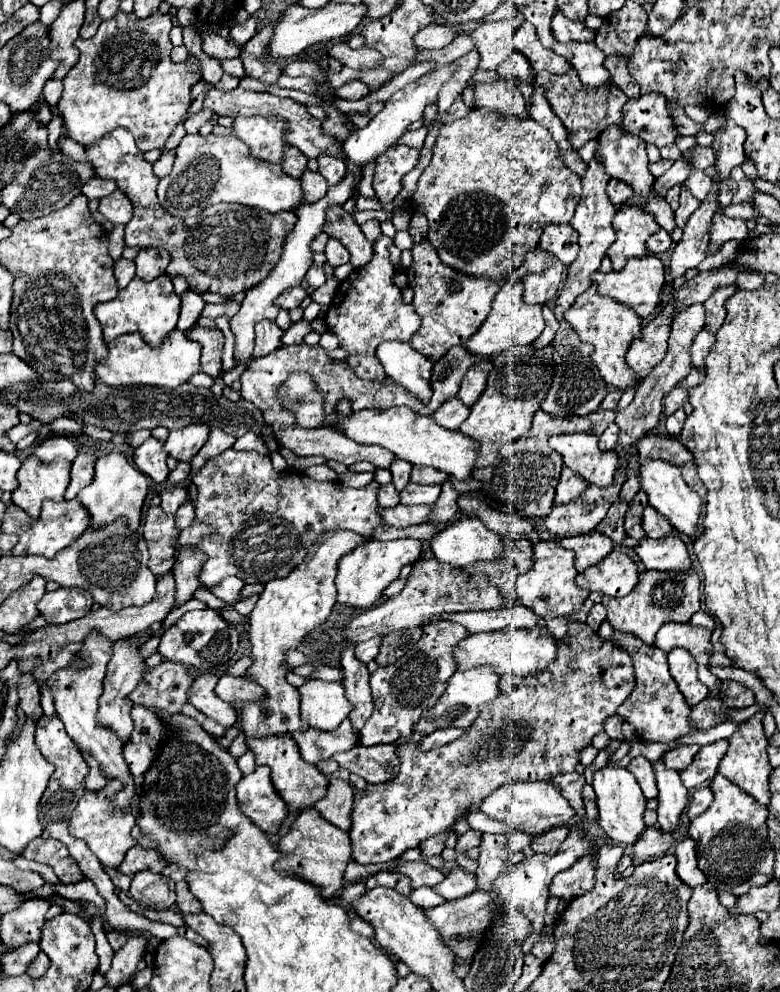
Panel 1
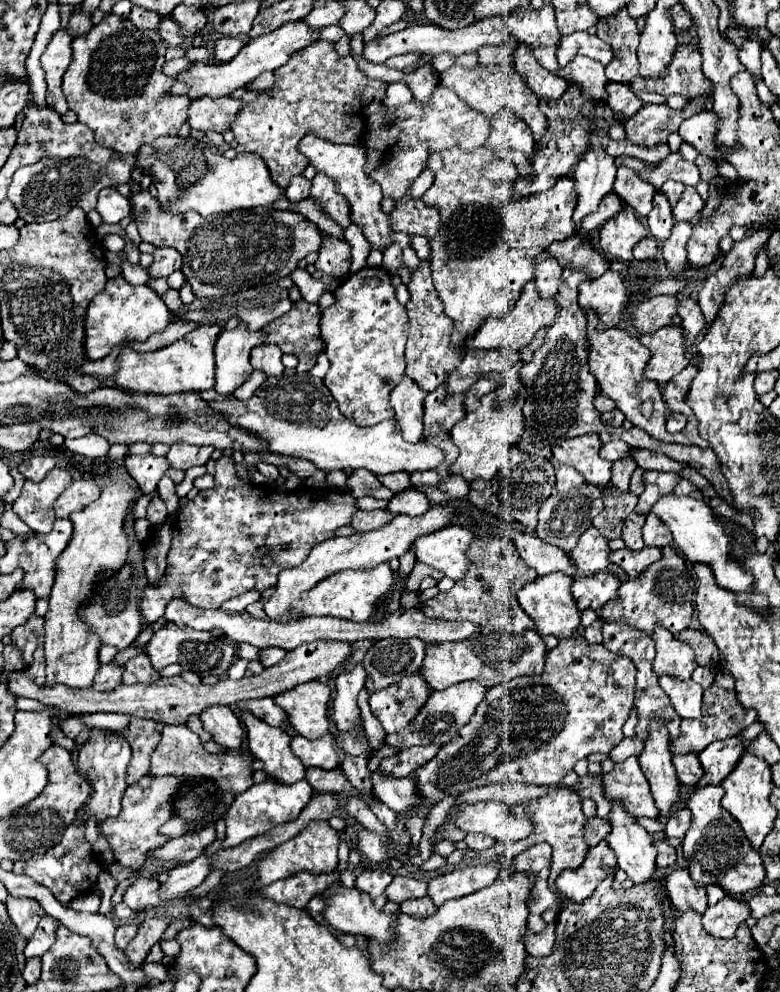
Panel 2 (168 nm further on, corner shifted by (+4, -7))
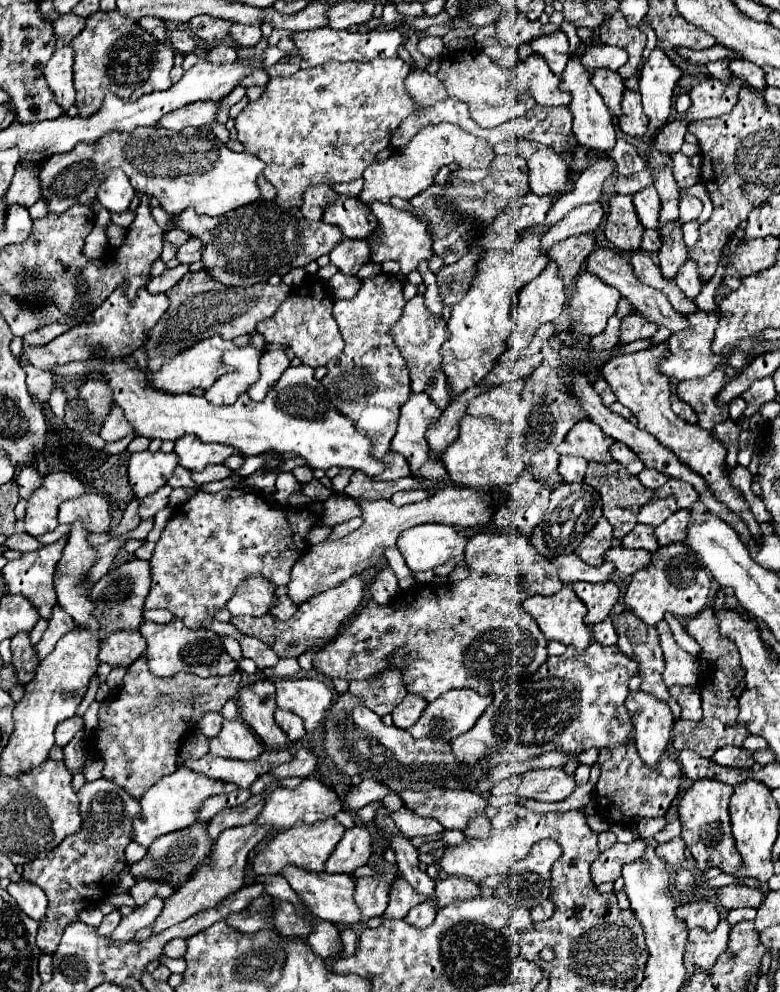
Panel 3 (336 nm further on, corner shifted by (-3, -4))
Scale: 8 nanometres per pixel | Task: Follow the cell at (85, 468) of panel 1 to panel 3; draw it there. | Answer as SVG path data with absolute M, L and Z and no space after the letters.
M85 492L79 498L67 500L59 506L59 522L73 524L77 518L87 522L89 532L107 532L109 530L109 502L103 494Z

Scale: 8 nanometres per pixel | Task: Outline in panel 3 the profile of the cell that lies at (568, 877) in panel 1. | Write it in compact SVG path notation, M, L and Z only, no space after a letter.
M633 840L631 844L613 844L605 852L597 856L597 860L591 864L591 880L595 886L603 882L615 882L621 876L623 864L637 860L643 856L645 842L643 840Z

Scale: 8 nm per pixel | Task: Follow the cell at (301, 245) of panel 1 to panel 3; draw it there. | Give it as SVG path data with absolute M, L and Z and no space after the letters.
M245 346L245 348L231 348L223 354L223 364L233 366L235 372L227 372L215 380L211 388L205 390L205 398L211 404L223 406L223 404L233 404L241 394L247 392L255 380L259 380L259 350Z

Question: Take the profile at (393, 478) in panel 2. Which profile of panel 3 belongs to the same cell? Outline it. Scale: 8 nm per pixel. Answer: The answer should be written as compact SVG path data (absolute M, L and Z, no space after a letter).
M387 452L385 460L389 462L389 468L385 472L381 472L379 476L375 476L375 480L399 480L403 476L411 476L409 464L403 456L399 456L395 452Z

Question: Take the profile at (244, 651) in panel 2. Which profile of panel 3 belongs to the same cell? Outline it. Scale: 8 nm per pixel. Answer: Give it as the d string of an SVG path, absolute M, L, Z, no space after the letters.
M211 620L211 622L209 622L209 630L217 632L217 634L221 634L221 636L231 636L231 638L235 638L235 640L241 640L241 638L243 638L243 634L241 634L231 622Z

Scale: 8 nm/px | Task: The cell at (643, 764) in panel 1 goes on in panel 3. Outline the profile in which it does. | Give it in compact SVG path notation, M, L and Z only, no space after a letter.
M629 740L619 748L601 750L599 764L601 764L601 776L595 786L597 806L599 810L605 812L605 816L611 822L617 822L617 824L629 824L629 820L635 820L635 818L665 816L681 784L681 768L671 754L663 754L657 768L649 768L639 758L635 740Z

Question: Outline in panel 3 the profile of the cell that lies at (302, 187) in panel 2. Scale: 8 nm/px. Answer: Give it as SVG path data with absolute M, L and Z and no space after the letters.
M317 184L315 188L307 188L303 194L303 204L301 204L301 214L307 220L321 220L323 208L327 206L327 200L331 200L335 192L327 184Z

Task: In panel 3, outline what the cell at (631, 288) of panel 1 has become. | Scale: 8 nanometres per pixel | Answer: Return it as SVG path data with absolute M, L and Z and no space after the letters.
M583 272L569 300L569 320L573 334L597 336L605 330L607 318L617 314L621 296L613 286L603 284L597 276Z

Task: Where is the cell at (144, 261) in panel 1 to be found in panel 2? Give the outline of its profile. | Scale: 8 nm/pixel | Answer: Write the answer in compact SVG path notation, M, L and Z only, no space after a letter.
M172 247L156 249L154 263L150 265L150 277L168 277L170 273L178 271L180 267L182 267L182 255L176 249L172 249Z

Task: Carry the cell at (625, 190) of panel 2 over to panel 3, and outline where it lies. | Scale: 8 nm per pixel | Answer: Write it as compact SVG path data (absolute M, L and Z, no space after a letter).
M647 186L633 194L633 206L645 228L659 228L659 194L653 186Z

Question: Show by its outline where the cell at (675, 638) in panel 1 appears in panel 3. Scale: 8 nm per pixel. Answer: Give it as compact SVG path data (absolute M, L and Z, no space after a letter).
M661 620L655 624L665 656L665 672L663 672L663 682L667 686L679 684L679 686L691 686L699 682L699 660L691 656L689 652L681 650L669 630L669 624Z

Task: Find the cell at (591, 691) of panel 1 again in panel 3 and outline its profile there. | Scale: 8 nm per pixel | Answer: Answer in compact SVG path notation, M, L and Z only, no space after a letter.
M591 642L591 644L587 646L587 650L583 650L583 652L579 652L577 648L567 646L565 654L561 654L561 656L549 656L547 662L545 662L545 664L533 674L533 678L519 680L519 684L509 684L509 686L503 688L501 692L493 694L493 702L491 702L491 706L481 714L481 718L477 720L477 724L475 724L469 732L465 732L465 734L457 736L455 740L451 740L453 756L455 756L459 762L463 762L463 764L477 764L481 770L491 770L491 768L495 768L497 764L529 762L529 760L535 760L535 758L539 758L539 756L543 756L543 754L547 754L547 752L551 752L551 750L567 752L571 760L577 760L577 756L579 756L581 752L589 750L589 748L599 748L599 750L601 750L601 748L613 748L613 746L619 746L619 744L623 744L623 742L627 742L627 740L633 738L631 714L627 712L625 700L627 700L627 694L629 694L629 688L627 688L627 686L629 686L629 680L631 680L637 672L639 672L639 662L633 660L633 658L629 658L629 656L623 656L623 652L619 652L617 646L601 646L599 642Z

